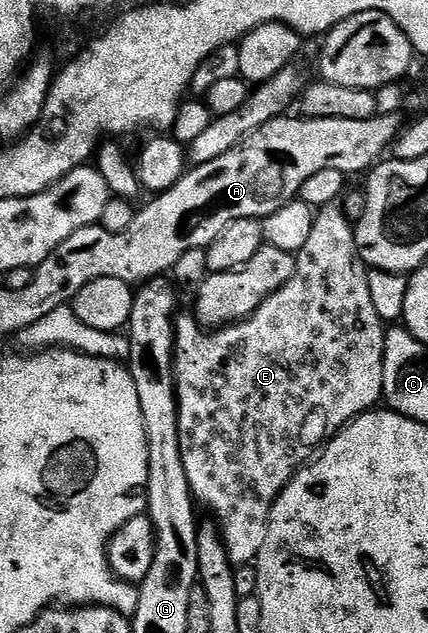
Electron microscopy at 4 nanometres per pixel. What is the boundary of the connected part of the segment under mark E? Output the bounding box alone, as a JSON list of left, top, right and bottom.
[174,204,387,567]

